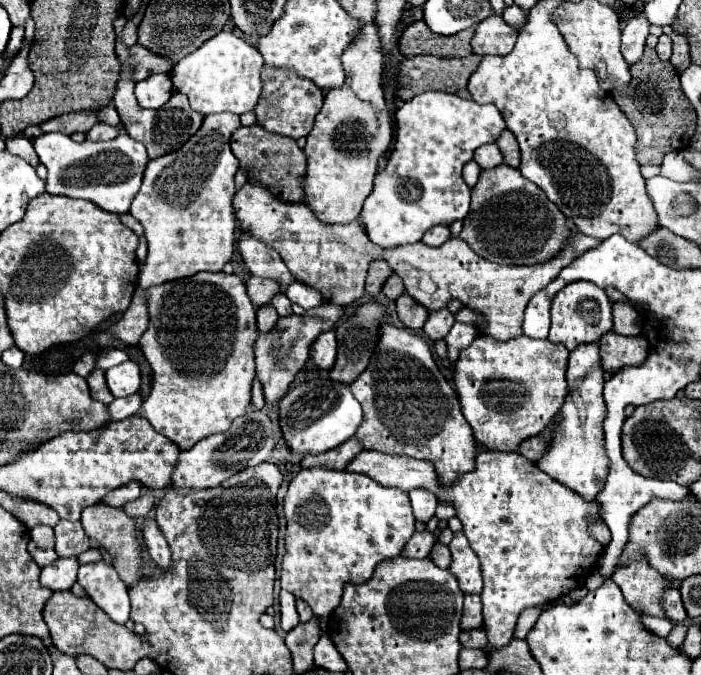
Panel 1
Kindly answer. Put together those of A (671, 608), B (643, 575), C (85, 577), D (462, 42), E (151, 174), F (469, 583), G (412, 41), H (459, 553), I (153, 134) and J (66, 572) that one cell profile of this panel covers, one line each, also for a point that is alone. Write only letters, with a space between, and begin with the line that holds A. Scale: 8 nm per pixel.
A
B
C
D G
E
F H
I
J

